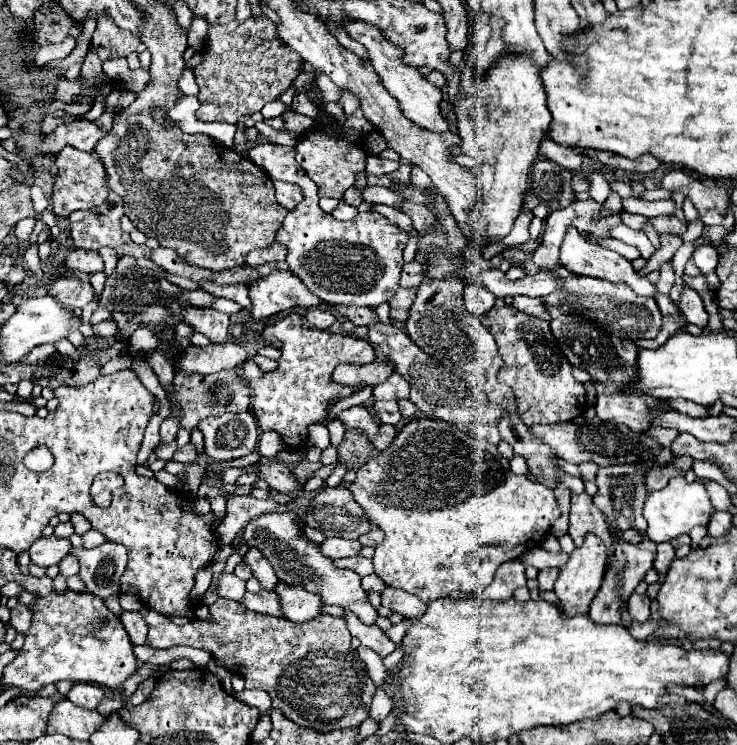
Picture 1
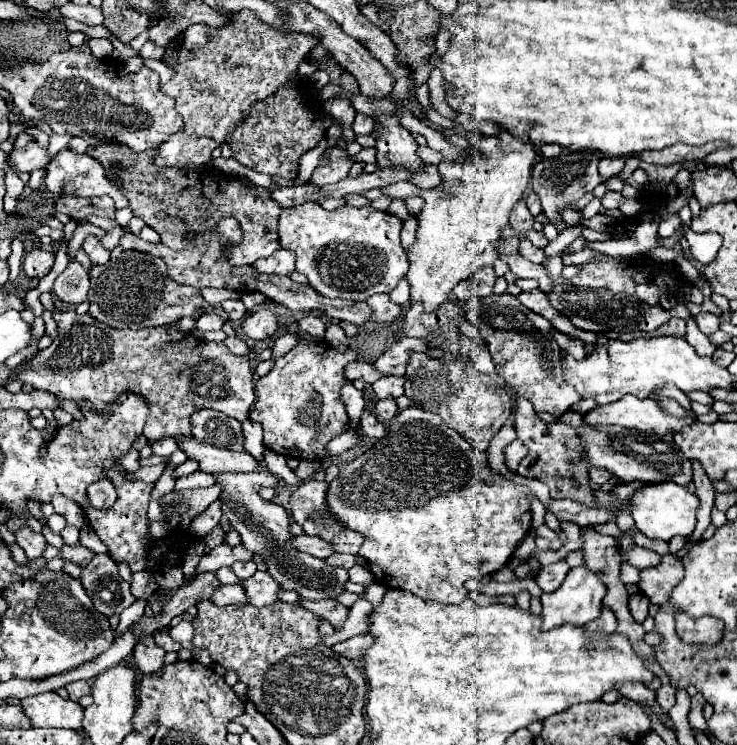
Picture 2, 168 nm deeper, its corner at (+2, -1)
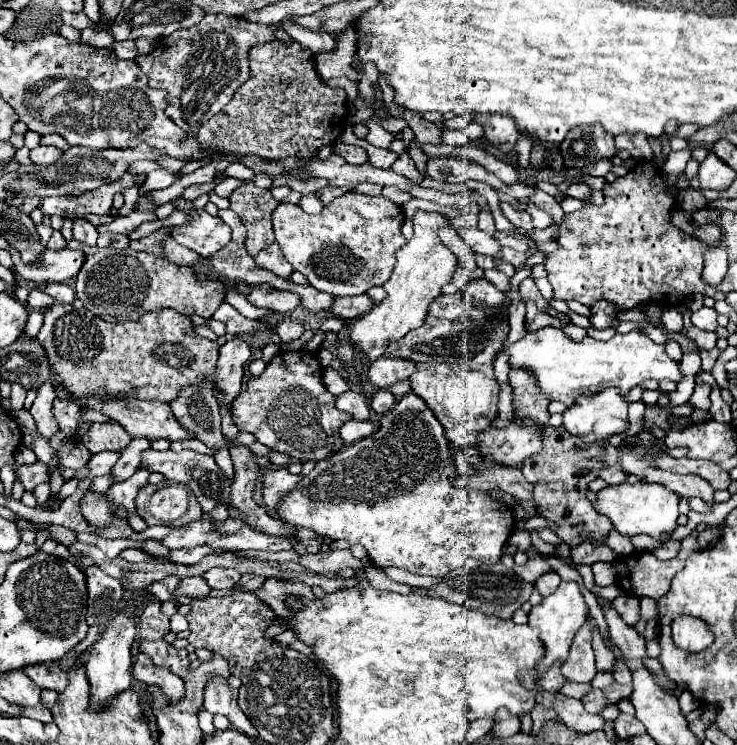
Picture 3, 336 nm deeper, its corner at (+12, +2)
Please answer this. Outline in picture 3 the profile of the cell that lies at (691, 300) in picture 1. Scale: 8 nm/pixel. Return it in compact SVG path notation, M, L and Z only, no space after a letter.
M702 306L700 310L696 310L696 312L692 314L692 324L694 324L696 328L700 328L700 330L716 330L716 326L718 326L716 318L718 318L718 314L716 314L714 308Z

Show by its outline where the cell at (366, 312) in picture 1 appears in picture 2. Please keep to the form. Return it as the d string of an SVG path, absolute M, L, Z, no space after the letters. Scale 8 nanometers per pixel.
M272 305L260 307L256 313L248 315L242 321L242 331L246 333L246 337L250 337L254 341L264 341L266 337L274 335L276 317L274 317L274 311L272 311Z

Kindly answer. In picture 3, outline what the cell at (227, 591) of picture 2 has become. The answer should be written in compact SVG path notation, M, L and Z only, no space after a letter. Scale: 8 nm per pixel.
M200 576L200 578L184 578L180 582L180 586L176 588L174 596L196 596L196 598L208 598L210 596L210 588L208 582Z

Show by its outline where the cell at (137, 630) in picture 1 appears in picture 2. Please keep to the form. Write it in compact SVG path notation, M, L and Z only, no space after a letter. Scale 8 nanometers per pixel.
M152 635L140 637L140 641L134 647L134 661L136 667L142 671L142 675L162 675L164 667L164 649L160 649Z

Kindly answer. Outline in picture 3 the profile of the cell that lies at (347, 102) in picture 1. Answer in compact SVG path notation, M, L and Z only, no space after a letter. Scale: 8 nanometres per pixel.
M366 120L364 124L366 124L366 126L368 126L369 129L368 136L366 136L366 140L369 143L378 148L389 148L392 140L394 139L394 136L391 133L386 131L379 124L376 124L374 120Z

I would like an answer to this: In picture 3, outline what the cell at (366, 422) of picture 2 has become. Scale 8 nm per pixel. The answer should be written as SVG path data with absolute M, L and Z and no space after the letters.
M346 392L342 396L336 398L336 408L344 410L344 412L350 412L354 420L358 422L366 422L370 418L370 408L368 408L368 402L366 402L366 396L362 392Z

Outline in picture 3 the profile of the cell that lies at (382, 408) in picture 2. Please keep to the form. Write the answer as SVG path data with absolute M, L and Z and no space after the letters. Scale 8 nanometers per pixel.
M378 390L378 392L374 394L372 402L370 402L370 408L372 408L376 414L384 414L384 412L388 412L388 410L394 406L394 402L396 402L396 398L394 398L392 392L388 392L388 390Z

